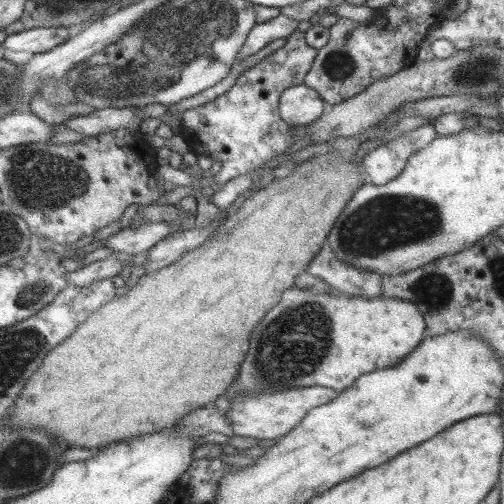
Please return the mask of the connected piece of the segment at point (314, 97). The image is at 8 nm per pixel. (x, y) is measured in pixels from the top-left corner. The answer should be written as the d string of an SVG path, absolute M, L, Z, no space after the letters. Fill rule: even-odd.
M304 82L283 90L278 100L278 113L292 128L315 122L324 111L324 100Z

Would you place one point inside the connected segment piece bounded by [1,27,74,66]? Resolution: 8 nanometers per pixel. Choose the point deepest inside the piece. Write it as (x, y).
(19, 48)

